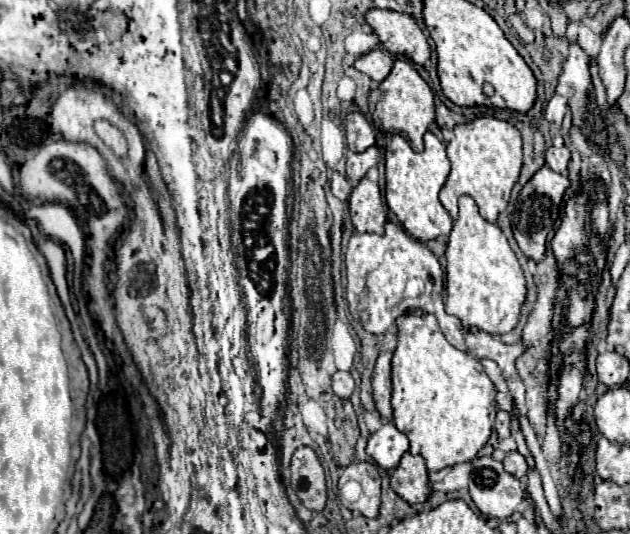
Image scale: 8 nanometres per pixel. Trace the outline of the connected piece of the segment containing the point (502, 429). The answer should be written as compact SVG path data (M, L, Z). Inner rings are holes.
M501 410L501 412L497 414L497 418L495 418L495 430L497 430L499 440L503 440L503 438L509 436L509 416L507 416L507 412Z

